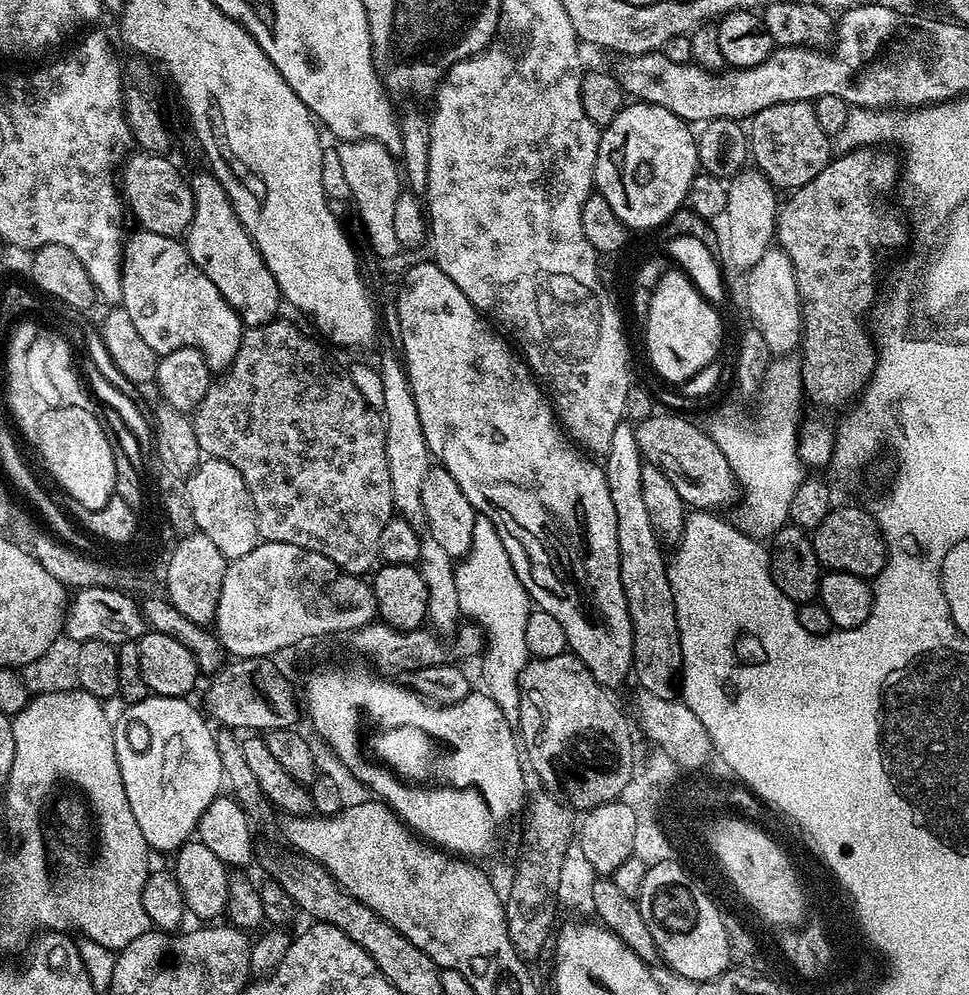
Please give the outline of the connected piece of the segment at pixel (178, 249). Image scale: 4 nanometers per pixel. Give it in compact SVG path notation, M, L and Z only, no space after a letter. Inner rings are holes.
M143 230L129 235L124 241L124 261L120 264L122 274L122 298L120 304L130 314L130 322L134 322L134 330L142 334L146 346L154 350L157 357L170 354L174 350L183 348L196 348L208 363L213 373L220 374L228 369L240 349L244 337L245 324L240 320L239 314L228 305L218 294L218 286L206 278L198 266L190 258L187 247L175 236L163 236Z

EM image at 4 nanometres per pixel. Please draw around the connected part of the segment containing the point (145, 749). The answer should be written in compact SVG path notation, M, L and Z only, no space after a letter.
M150 694L142 702L127 705L125 712L114 720L114 754L118 754L118 770L122 770L122 786L126 786L126 798L138 821L138 830L142 830L142 838L146 838L153 853L175 853L187 840L193 839L202 814L206 814L206 806L225 787L222 758L218 758L213 729L204 725L205 713L190 701L183 696Z

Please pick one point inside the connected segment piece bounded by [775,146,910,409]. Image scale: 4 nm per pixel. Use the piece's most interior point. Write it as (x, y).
(830, 229)

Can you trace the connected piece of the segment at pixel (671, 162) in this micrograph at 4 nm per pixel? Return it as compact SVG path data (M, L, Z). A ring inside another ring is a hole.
M643 102L625 103L618 118L603 125L594 188L629 230L659 229L687 201L690 182L700 168L697 137L688 128L685 120L670 110Z

